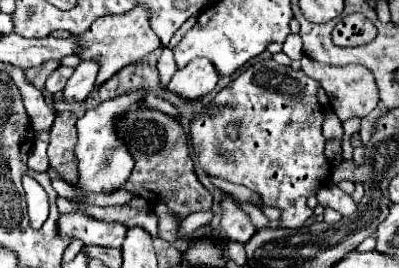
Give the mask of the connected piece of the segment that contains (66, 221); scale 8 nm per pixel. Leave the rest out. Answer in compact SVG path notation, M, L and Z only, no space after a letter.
M62 214L58 220L58 232L68 238L78 238L84 244L120 248L126 236L126 226L116 222L102 222L86 214Z

